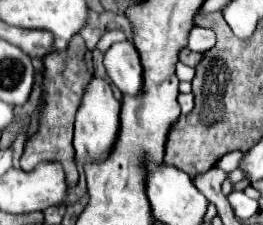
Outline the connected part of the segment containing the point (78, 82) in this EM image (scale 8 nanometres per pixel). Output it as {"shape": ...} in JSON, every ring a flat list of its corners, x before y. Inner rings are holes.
{"shape":[[78,35,72,39,72,47,62,53,52,53,44,57,44,109,40,113,40,131,26,143,24,155,22,155,22,169,32,171,38,163,54,161,64,167,66,173,66,185,76,187,78,185,78,169,74,165,74,147,72,147,72,133,74,133,74,117,76,111,82,105,82,97,86,93,88,83,94,77,92,69,92,53,84,45,84,39]]}

